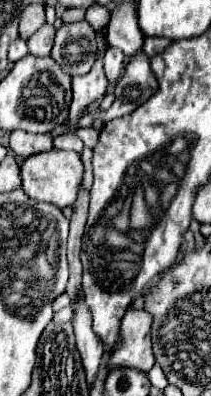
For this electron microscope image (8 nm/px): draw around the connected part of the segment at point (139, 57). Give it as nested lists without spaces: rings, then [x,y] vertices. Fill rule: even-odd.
[[[137,53],[129,65],[125,67],[123,77],[115,85],[115,101],[107,111],[99,111],[97,117],[101,121],[113,121],[117,117],[133,113],[141,107],[149,97],[153,97],[159,89],[159,83],[149,67],[149,57],[145,53]]]

